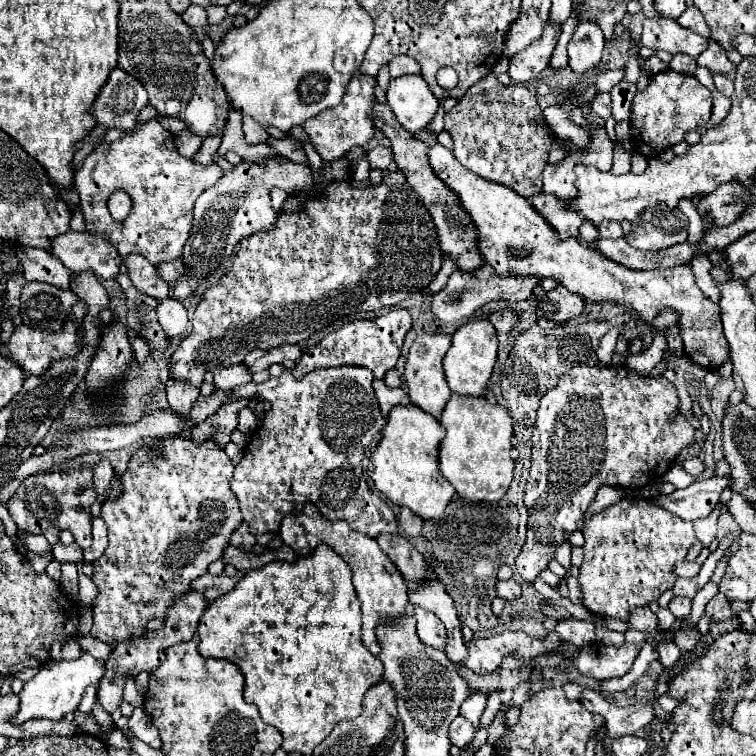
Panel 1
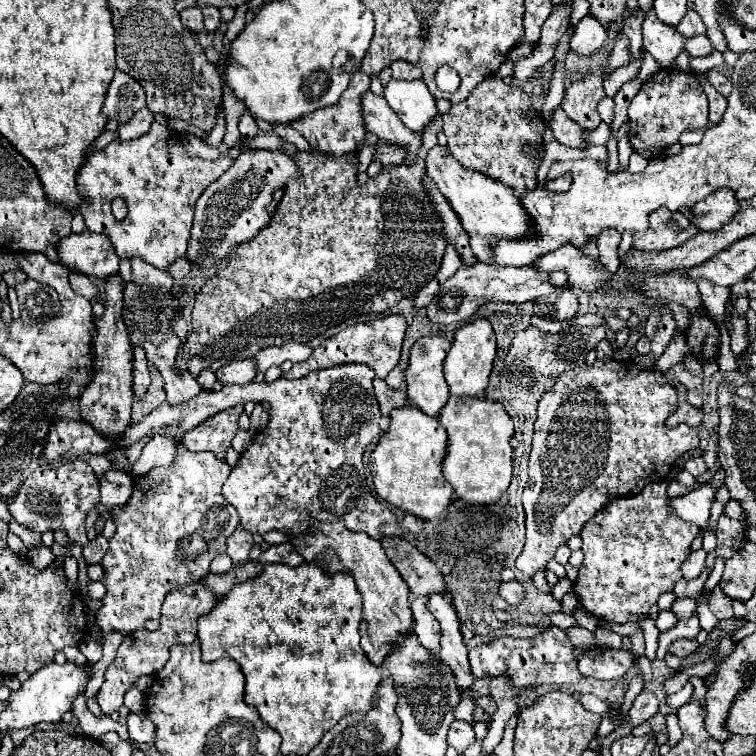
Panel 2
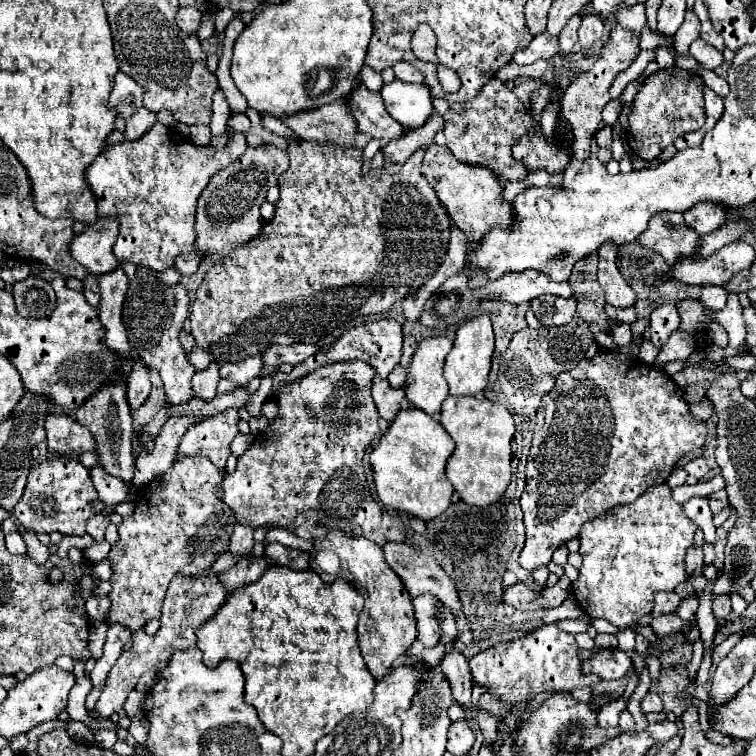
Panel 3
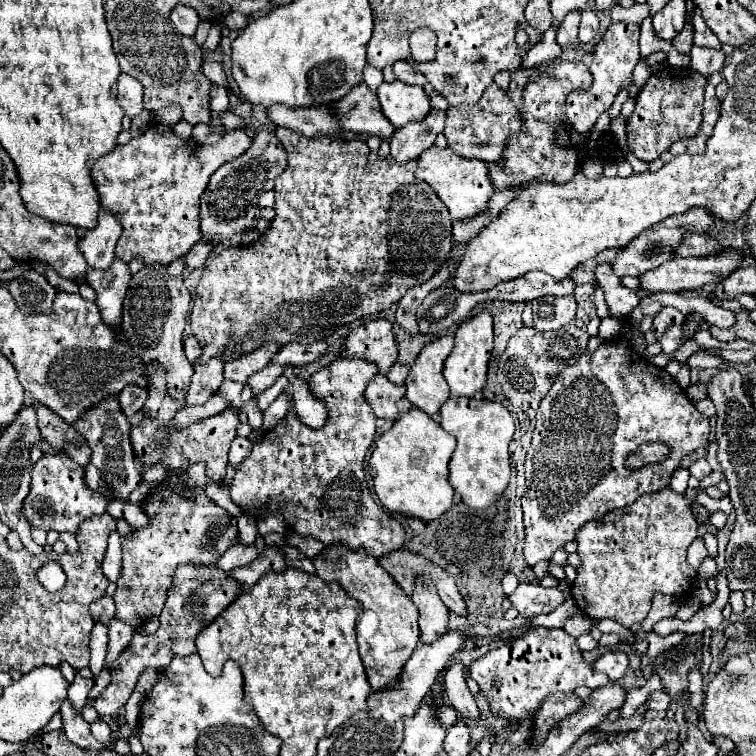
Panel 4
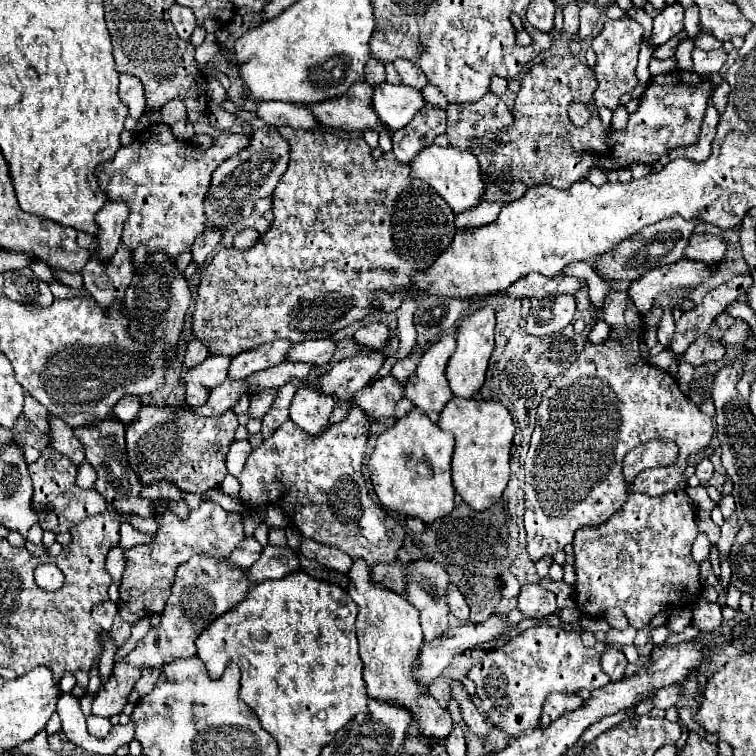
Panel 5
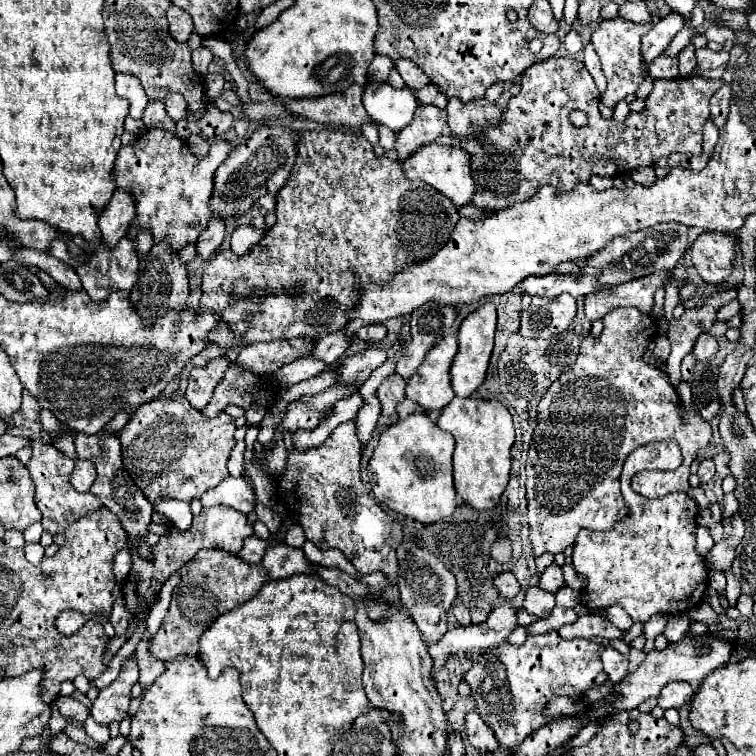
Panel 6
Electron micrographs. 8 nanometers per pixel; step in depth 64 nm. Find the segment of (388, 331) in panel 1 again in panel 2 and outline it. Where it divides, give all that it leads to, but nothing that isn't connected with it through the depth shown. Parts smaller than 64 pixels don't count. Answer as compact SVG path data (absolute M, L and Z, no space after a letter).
M386 316L378 318L370 324L356 324L340 334L328 338L322 346L318 346L312 356L300 364L294 364L290 370L290 378L304 378L312 370L322 370L322 368L332 368L338 364L346 362L360 362L370 366L378 378L386 378L388 372L398 364L400 360L400 350L402 350L402 338L406 332L406 320L402 316Z

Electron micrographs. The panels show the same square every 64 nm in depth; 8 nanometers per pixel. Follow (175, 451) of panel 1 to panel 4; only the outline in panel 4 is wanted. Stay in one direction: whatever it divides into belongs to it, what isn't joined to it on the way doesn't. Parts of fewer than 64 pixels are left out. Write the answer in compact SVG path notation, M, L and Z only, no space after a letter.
M190 464L186 468L188 478L196 482L194 500L186 500L178 494L172 494L168 488L148 496L144 512L150 518L150 526L134 530L130 540L122 540L124 552L124 572L118 578L118 590L114 594L116 618L138 628L148 618L160 616L162 606L168 596L168 588L174 576L174 570L182 562L194 564L214 564L230 546L238 542L236 516L228 514L224 508L216 506L206 492L206 466Z

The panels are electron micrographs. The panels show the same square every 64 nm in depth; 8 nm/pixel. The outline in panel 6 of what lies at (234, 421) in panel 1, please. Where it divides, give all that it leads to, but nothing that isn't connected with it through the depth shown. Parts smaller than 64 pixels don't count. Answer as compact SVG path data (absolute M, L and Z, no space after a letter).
M182 394L170 398L162 396L136 408L118 434L122 464L152 504L160 498L198 500L208 488L218 486L228 476L226 462L236 444L234 430L234 420L224 412L208 418L194 410Z

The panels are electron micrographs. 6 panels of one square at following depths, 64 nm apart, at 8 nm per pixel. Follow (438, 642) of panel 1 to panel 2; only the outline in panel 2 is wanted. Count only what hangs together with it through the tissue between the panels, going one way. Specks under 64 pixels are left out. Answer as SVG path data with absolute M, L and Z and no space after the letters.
M418 596L412 602L414 612L414 632L420 644L428 650L440 650L440 624L426 608L428 596Z

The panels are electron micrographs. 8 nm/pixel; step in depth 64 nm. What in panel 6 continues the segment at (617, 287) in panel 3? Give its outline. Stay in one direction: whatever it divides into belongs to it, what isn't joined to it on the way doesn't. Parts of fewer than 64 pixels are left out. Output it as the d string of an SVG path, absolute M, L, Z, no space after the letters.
M616 308L612 310L610 314L604 316L604 330L598 338L594 336L584 336L582 338L582 344L580 344L580 356L576 356L576 362L574 366L570 368L568 366L568 372L564 372L554 384L552 388L548 388L548 392L544 394L544 400L540 402L540 424L536 424L536 436L532 436L532 448L528 448L528 456L526 460L528 462L522 462L526 464L526 498L528 498L528 524L530 524L530 540L532 540L532 546L534 546L534 554L540 556L544 552L550 552L550 554L558 554L558 552L564 552L566 546L572 546L578 532L582 528L586 530L612 530L614 524L624 518L622 510L624 510L624 500L622 500L622 494L620 494L620 472L622 472L622 466L624 466L624 460L628 458L628 454L632 450L636 450L638 446L644 446L644 444L650 444L654 440L676 440L682 456L684 456L684 462L680 465L678 474L680 474L680 490L676 492L687 492L690 488L689 476L690 476L690 464L692 460L696 458L696 452L708 445L712 439L712 428L708 422L706 422L699 412L693 410L686 410L676 394L676 390L670 386L668 382L668 376L664 370L656 368L656 366L650 366L646 360L644 360L644 354L646 354L646 348L648 348L648 342L652 338L656 338L656 326L658 326L658 320L654 316L644 316L644 312L638 312L636 308Z

